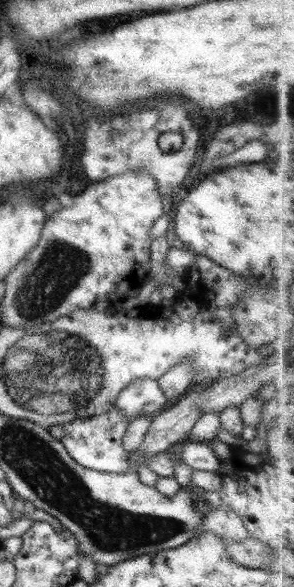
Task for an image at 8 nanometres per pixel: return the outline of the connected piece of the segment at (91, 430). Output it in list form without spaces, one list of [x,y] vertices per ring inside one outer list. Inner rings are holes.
[[[117,406],[105,414],[94,415],[90,418],[77,418],[49,427],[50,434],[61,442],[69,456],[84,468],[103,473],[125,473],[129,470],[129,453],[123,450],[123,435],[131,419],[119,412]]]

